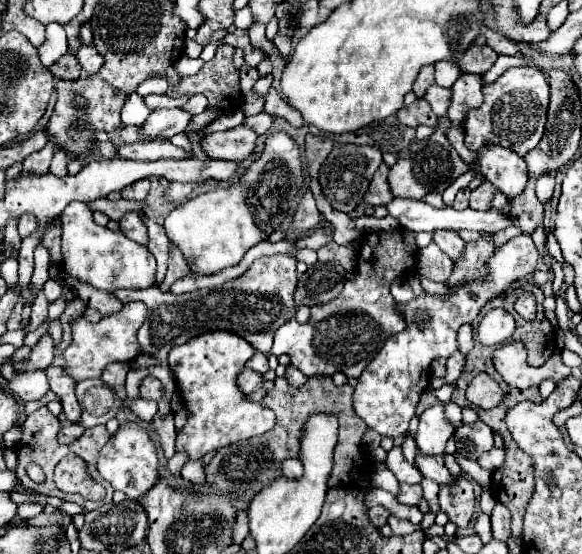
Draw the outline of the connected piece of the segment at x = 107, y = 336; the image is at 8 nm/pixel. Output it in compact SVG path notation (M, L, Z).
M126 303L118 315L110 315L110 317L102 319L98 325L90 325L84 317L76 319L72 323L74 341L64 351L66 369L70 369L68 375L72 375L72 379L76 383L80 383L84 379L98 379L108 363L134 361L142 353L142 347L136 339L136 333L142 327L144 319L146 319L146 305L144 303Z

